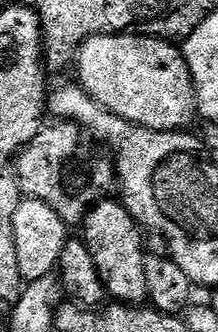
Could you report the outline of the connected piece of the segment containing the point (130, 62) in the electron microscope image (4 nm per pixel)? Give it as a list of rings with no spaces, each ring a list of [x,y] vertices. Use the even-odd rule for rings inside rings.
[[[136,34],[91,36],[77,53],[76,68],[76,79],[88,96],[138,128],[175,132],[184,129],[197,112],[191,70],[176,43]]]

